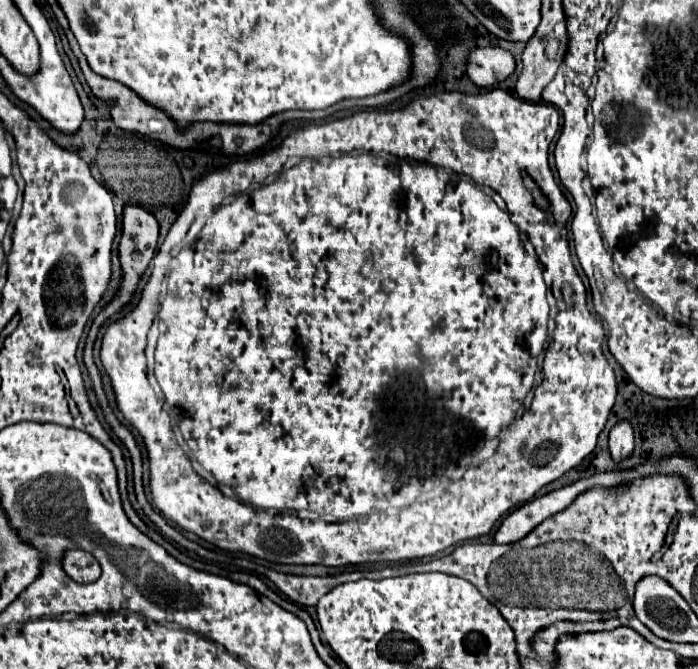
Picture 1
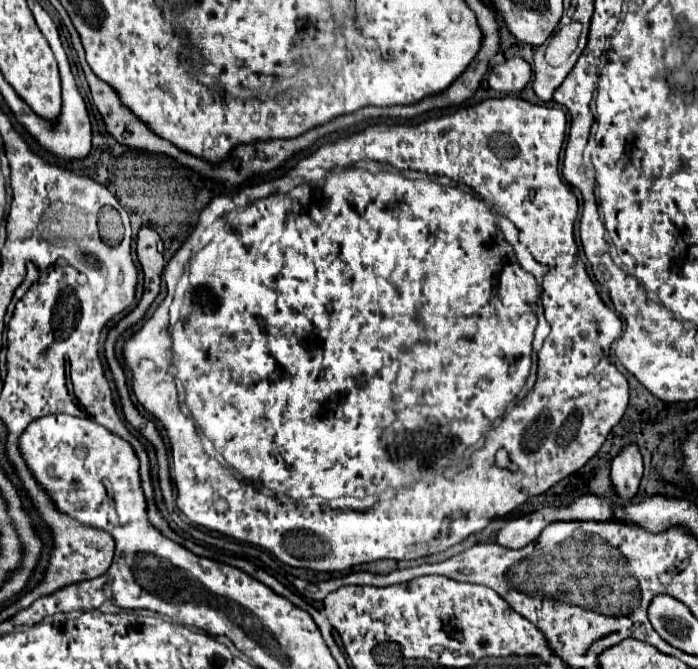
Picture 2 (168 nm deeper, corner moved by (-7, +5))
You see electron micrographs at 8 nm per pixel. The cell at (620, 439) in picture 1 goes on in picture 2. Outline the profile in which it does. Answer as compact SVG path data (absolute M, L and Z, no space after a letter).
M627 444L611 462L611 480L623 498L631 498L639 490L643 474L643 458L637 444Z

